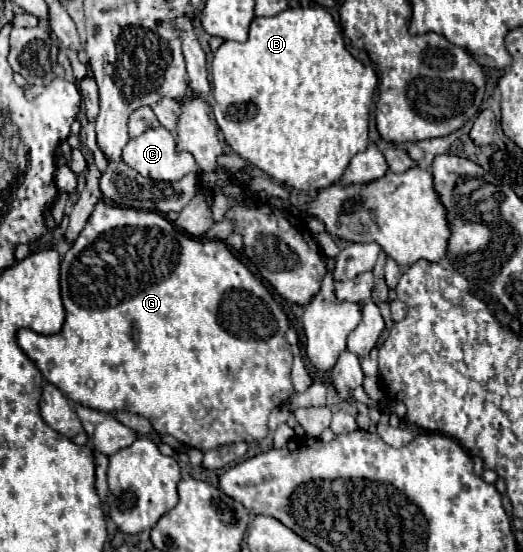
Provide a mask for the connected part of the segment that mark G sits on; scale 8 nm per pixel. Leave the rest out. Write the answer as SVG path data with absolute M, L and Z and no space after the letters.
M99 198L87 226L83 228L79 238L73 242L73 246L61 260L61 296L63 296L63 306L67 312L61 332L53 336L43 336L37 332L19 330L17 344L37 364L41 374L73 402L79 402L83 406L91 406L103 412L131 410L139 416L145 416L157 432L169 434L181 444L207 452L211 448L219 448L227 444L237 444L237 442L251 444L251 442L263 440L269 432L267 418L271 410L285 404L295 392L291 384L293 356L291 356L291 346L285 340L285 332L289 330L289 318L285 310L281 308L281 304L275 302L275 298L265 288L265 284L259 282L253 276L253 272L237 256L233 256L233 252L227 248L225 242L207 240L207 238L191 238L189 234L183 234L173 222L169 222L165 216L157 212L119 208Z

